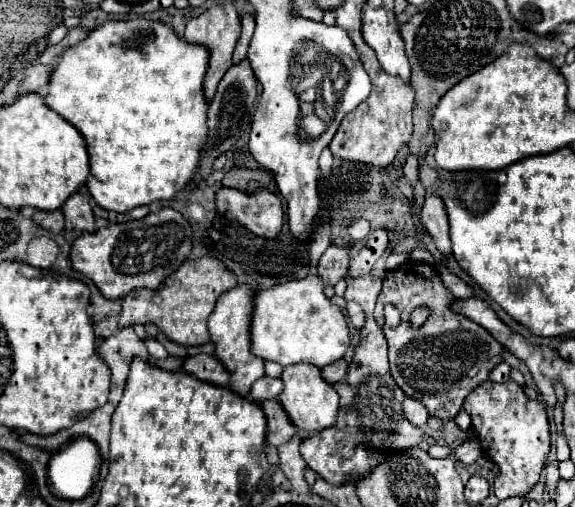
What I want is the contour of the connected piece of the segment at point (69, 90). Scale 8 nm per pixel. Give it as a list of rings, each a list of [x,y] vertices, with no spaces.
[[[133,17],[133,19],[123,19],[123,21],[105,21],[103,25],[95,27],[83,41],[79,41],[73,47],[67,47],[59,55],[57,65],[51,69],[45,103],[49,109],[59,113],[65,121],[69,121],[83,135],[85,143],[87,143],[87,153],[89,153],[89,177],[87,177],[85,185],[101,209],[125,213],[139,205],[149,205],[155,201],[171,199],[177,191],[181,191],[185,187],[185,183],[189,183],[189,175],[193,175],[193,171],[197,171],[197,159],[201,155],[201,139],[205,139],[205,111],[209,105],[203,97],[201,81],[205,79],[207,63],[209,63],[209,51],[205,51],[205,47],[191,45],[191,43],[179,39],[169,25],[165,25],[161,21],[147,21],[143,17]]]

